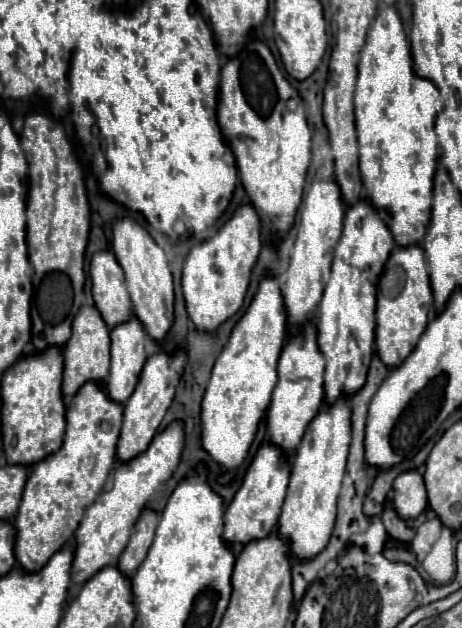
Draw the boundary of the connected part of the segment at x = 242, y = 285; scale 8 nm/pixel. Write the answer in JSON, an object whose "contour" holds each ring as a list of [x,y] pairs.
{"contour":[[[244,205],[220,229],[220,233],[188,253],[182,269],[182,291],[188,317],[198,331],[212,333],[242,309],[250,285],[250,273],[258,261],[260,249],[260,217],[252,205]]]}

